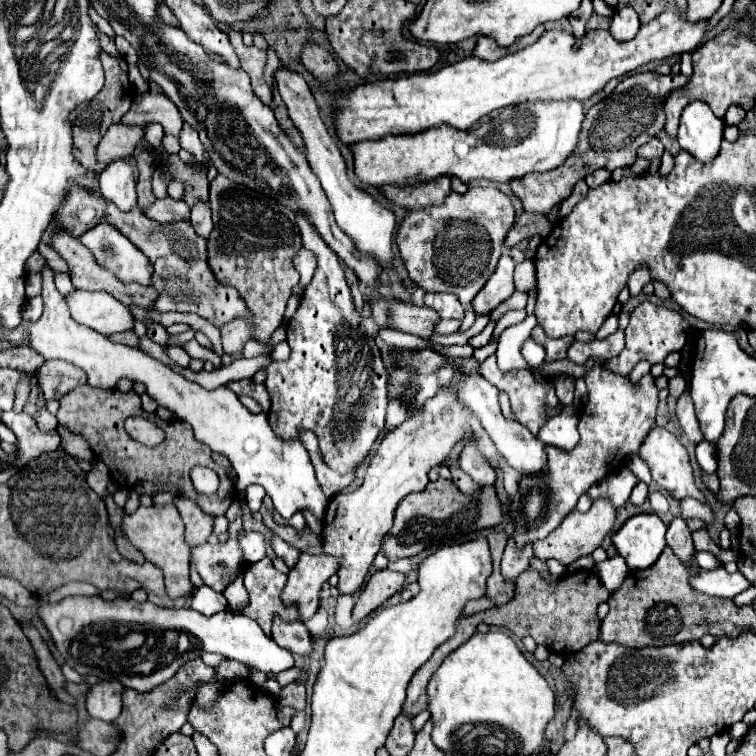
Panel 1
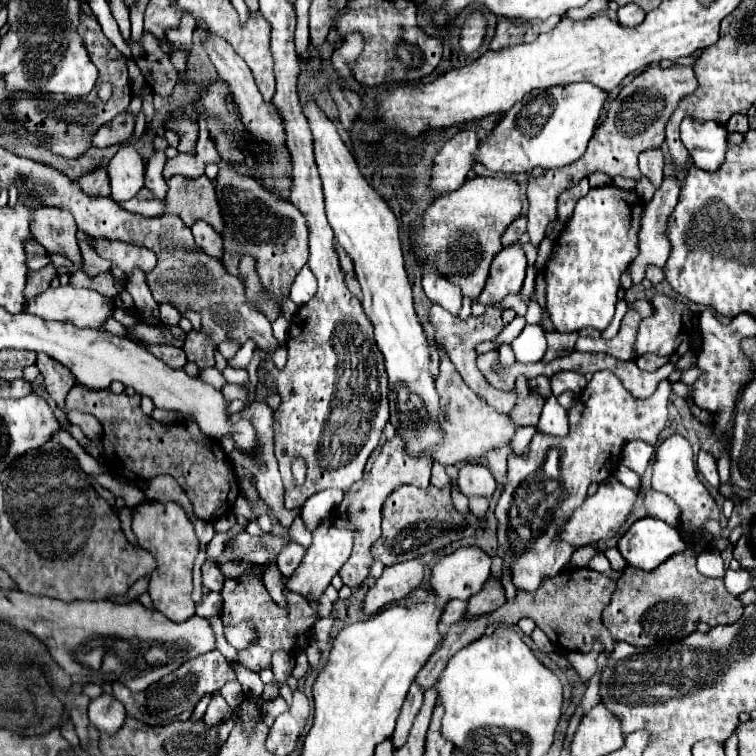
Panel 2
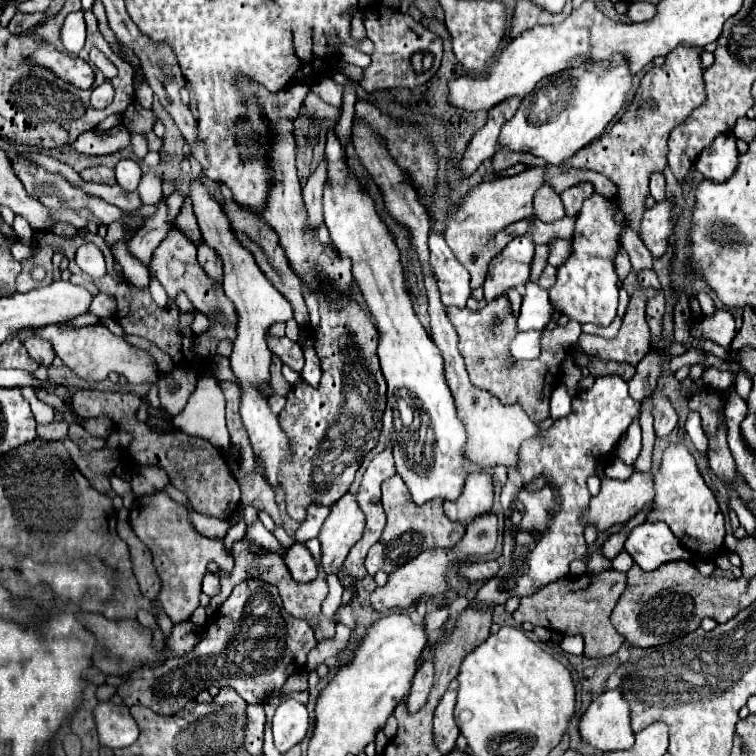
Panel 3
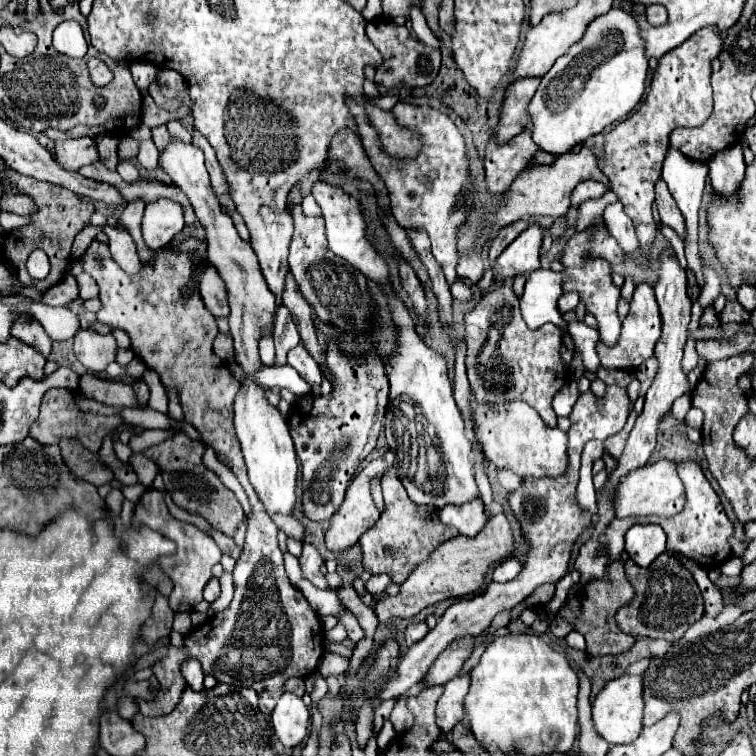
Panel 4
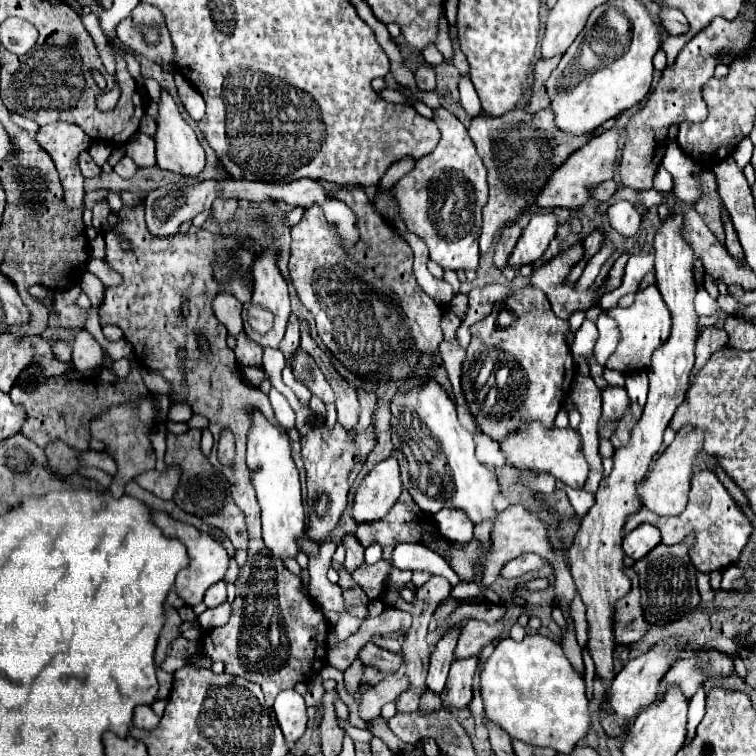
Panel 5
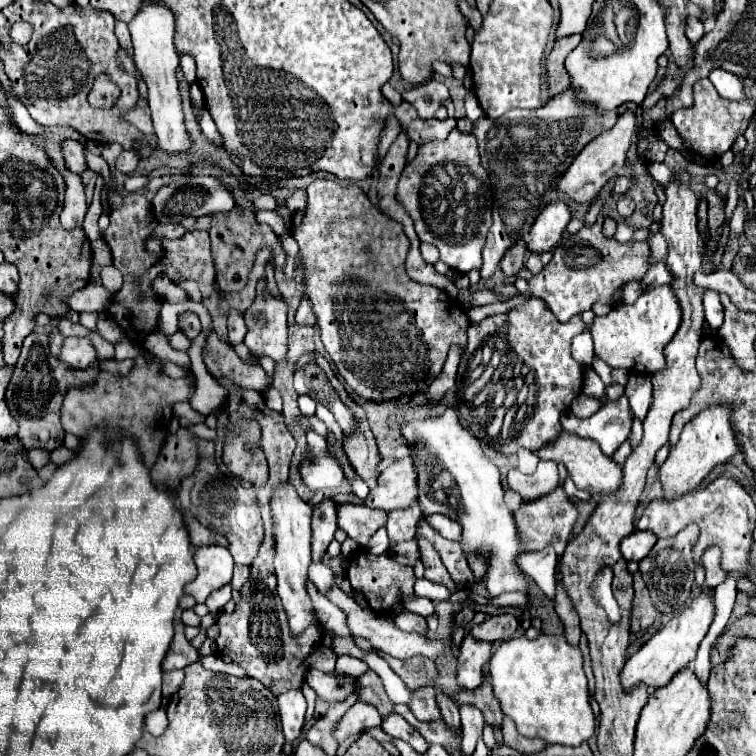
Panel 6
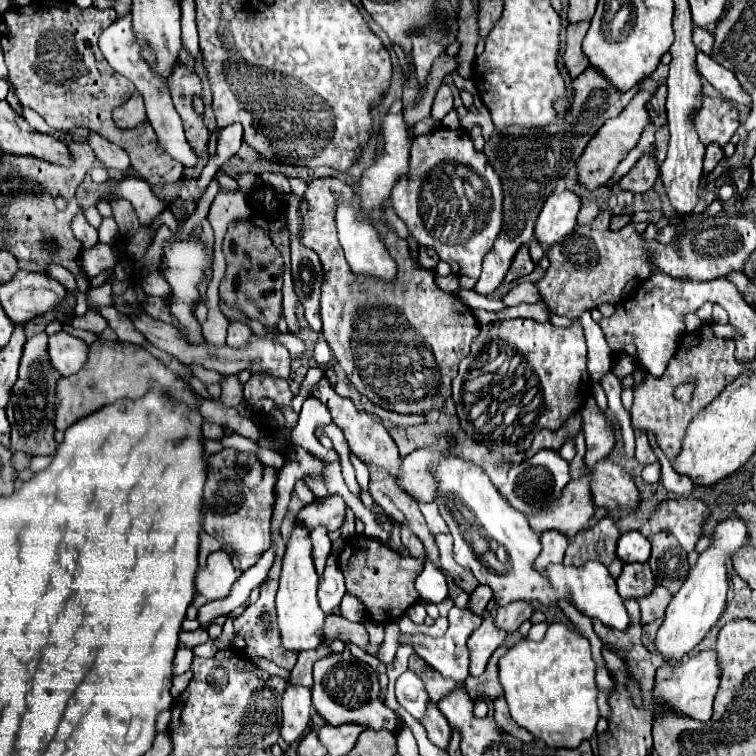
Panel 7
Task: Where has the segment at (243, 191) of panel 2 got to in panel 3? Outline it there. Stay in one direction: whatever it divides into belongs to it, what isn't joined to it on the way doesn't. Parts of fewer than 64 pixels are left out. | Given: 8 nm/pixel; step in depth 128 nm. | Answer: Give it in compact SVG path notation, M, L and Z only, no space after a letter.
M322 160L318 164L318 168L312 172L312 176L308 176L306 184L304 184L304 204L308 210L308 224L312 224L312 228L316 230L322 224L322 186L328 180L328 168L326 168L326 160Z

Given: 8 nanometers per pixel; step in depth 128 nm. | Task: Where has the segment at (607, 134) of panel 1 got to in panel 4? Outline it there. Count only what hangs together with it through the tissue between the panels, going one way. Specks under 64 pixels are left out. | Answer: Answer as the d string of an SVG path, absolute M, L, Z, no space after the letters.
M706 26L692 34L684 44L680 44L676 50L670 50L666 56L660 58L660 64L654 72L650 92L646 100L636 108L634 114L630 114L626 120L622 120L608 136L604 144L604 158L598 160L598 166L608 176L612 190L618 194L620 202L624 204L626 214L634 220L636 234L640 240L640 246L644 252L648 250L650 242L656 236L656 222L652 218L652 204L654 204L654 184L662 174L662 162L668 152L668 136L678 126L700 126L708 116L712 114L712 88L710 88L710 74L712 74L712 60L718 58L722 48L722 36L716 26Z

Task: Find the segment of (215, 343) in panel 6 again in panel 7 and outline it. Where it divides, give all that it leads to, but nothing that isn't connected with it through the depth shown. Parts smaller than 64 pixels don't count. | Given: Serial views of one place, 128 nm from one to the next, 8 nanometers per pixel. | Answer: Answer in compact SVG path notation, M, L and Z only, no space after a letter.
M228 376L226 382L222 384L222 396L220 402L228 408L232 404L240 404L242 402L242 384L238 382L236 376Z

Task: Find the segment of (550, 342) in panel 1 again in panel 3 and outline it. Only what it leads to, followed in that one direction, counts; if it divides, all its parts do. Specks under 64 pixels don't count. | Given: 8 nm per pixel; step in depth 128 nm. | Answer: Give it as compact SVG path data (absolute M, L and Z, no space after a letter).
M506 296L488 300L484 308L448 308L450 322L458 332L458 350L466 360L466 370L476 388L488 390L498 396L504 404L522 404L534 422L550 418L550 394L560 384L560 364L570 352L572 344L580 336L580 324L556 326L554 330L542 330L542 352L536 360L516 360L510 354L510 342L516 336L516 316Z

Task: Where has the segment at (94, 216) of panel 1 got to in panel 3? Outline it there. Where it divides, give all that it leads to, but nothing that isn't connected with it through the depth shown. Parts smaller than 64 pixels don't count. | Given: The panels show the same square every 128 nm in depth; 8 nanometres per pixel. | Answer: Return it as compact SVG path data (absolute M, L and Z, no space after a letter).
M94 166L94 168L86 168L80 172L80 176L86 182L100 182L100 184L116 184L116 176L114 170L108 166Z

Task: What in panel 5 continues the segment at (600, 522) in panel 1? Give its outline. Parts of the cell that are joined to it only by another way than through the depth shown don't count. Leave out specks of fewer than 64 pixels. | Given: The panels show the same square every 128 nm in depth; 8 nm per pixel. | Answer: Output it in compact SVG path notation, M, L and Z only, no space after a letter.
M688 424L676 432L674 442L656 460L652 472L638 484L638 496L642 500L642 506L646 506L648 510L660 516L674 516L686 508L694 466L700 458L698 454L702 454L704 450L704 440L706 440L706 432L694 424Z

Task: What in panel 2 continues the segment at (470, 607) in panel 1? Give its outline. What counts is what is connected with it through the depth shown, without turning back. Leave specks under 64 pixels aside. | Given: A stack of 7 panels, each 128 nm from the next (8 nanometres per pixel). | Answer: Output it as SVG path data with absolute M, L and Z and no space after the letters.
M450 600L448 604L446 604L446 608L444 608L444 612L442 612L442 618L440 618L440 632L444 634L444 630L450 626L450 624L454 624L454 622L458 622L460 618L464 618L464 614L466 614L466 602L462 602L462 600Z

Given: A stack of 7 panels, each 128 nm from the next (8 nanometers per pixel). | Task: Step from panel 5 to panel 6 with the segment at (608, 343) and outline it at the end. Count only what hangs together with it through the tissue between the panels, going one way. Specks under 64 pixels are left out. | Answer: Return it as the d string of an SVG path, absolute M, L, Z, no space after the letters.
M596 358L596 360L594 360L594 364L592 364L592 368L596 370L596 374L602 378L602 382L604 382L606 386L610 386L610 384L612 384L612 376L610 376L610 374L612 374L612 368L610 368L606 362L602 362L602 360L598 360L598 358Z

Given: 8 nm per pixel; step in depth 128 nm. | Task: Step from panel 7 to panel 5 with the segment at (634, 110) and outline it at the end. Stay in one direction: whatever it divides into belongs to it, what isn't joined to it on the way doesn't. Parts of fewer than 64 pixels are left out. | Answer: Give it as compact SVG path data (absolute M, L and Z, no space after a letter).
M616 128L612 130L606 130L602 132L600 136L592 138L586 146L582 146L580 150L576 150L562 166L558 172L552 174L552 178L548 180L548 184L544 186L544 190L540 192L536 204L540 208L554 208L554 206L560 206L560 208L570 208L570 210L576 210L580 206L584 206L590 198L592 198L592 190L614 178L614 172L616 172L616 154L618 154L618 148L620 148L620 132Z

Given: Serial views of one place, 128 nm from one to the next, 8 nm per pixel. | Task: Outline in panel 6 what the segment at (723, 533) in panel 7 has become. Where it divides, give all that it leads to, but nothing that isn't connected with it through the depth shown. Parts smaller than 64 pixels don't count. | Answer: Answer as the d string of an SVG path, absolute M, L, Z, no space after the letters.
M702 588L698 594L692 592L684 610L678 612L678 616L674 616L634 656L628 658L622 670L624 688L630 688L638 682L646 682L650 688L666 686L676 672L680 672L684 666L688 666L694 660L696 650L714 620L714 614L716 614L716 604L714 604L714 594L710 588Z

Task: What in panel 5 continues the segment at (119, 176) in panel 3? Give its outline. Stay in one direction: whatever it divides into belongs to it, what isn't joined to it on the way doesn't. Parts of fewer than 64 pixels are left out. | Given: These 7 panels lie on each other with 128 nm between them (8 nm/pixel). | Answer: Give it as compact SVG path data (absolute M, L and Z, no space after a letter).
M122 156L120 162L116 164L116 174L122 176L122 178L132 178L134 172L136 172L136 164L134 164L134 160L128 158L128 156Z

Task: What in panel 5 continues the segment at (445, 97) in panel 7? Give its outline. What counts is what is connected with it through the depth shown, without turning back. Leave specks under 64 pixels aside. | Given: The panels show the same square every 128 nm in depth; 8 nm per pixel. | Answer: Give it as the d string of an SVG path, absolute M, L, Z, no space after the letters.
M432 66L418 68L418 72L416 72L416 84L418 84L418 90L422 90L422 92L434 92L436 90L434 68Z

